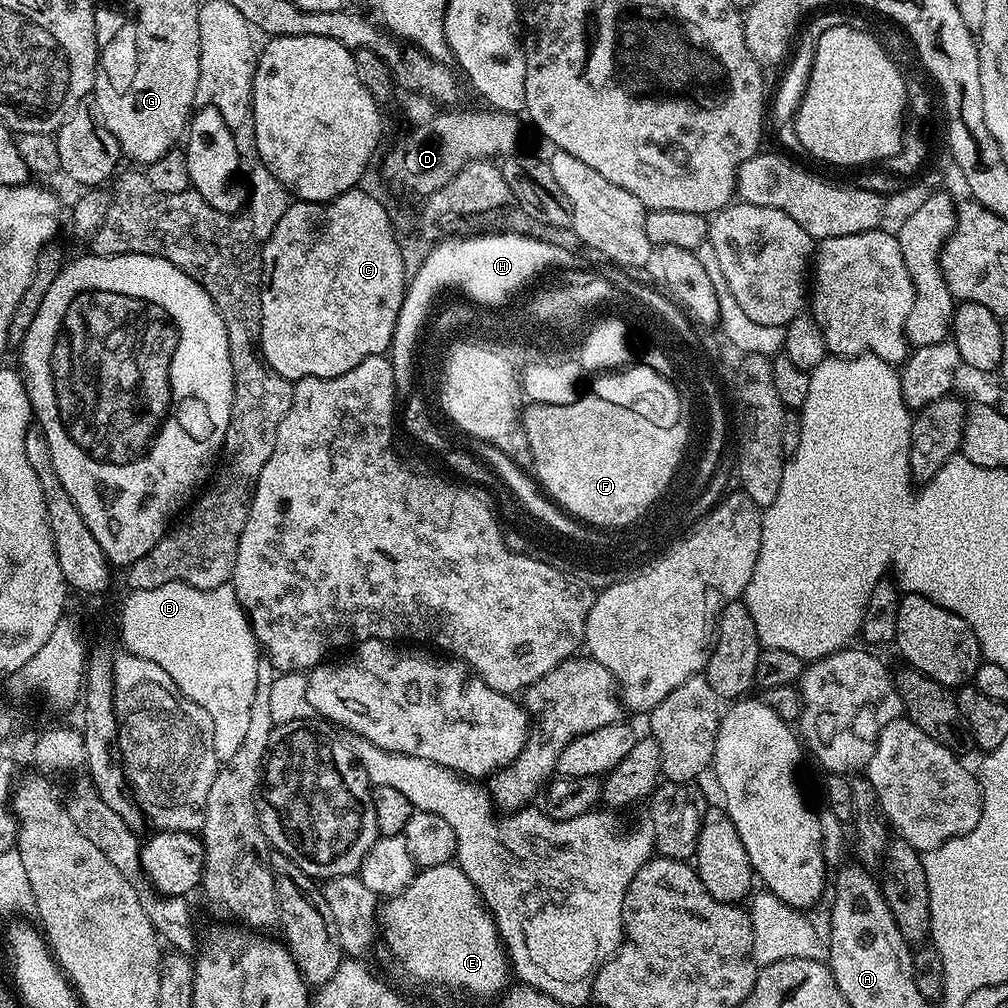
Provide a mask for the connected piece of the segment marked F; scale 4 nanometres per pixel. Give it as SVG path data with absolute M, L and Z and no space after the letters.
M584 394L571 404L562 406L529 403L523 409L522 419L524 433L530 442L531 471L536 483L560 508L585 525L594 522L622 524L636 516L664 487L684 443L683 420L676 424L676 428L656 428L656 424L648 424L644 416L636 416L632 406L615 404L604 396Z

